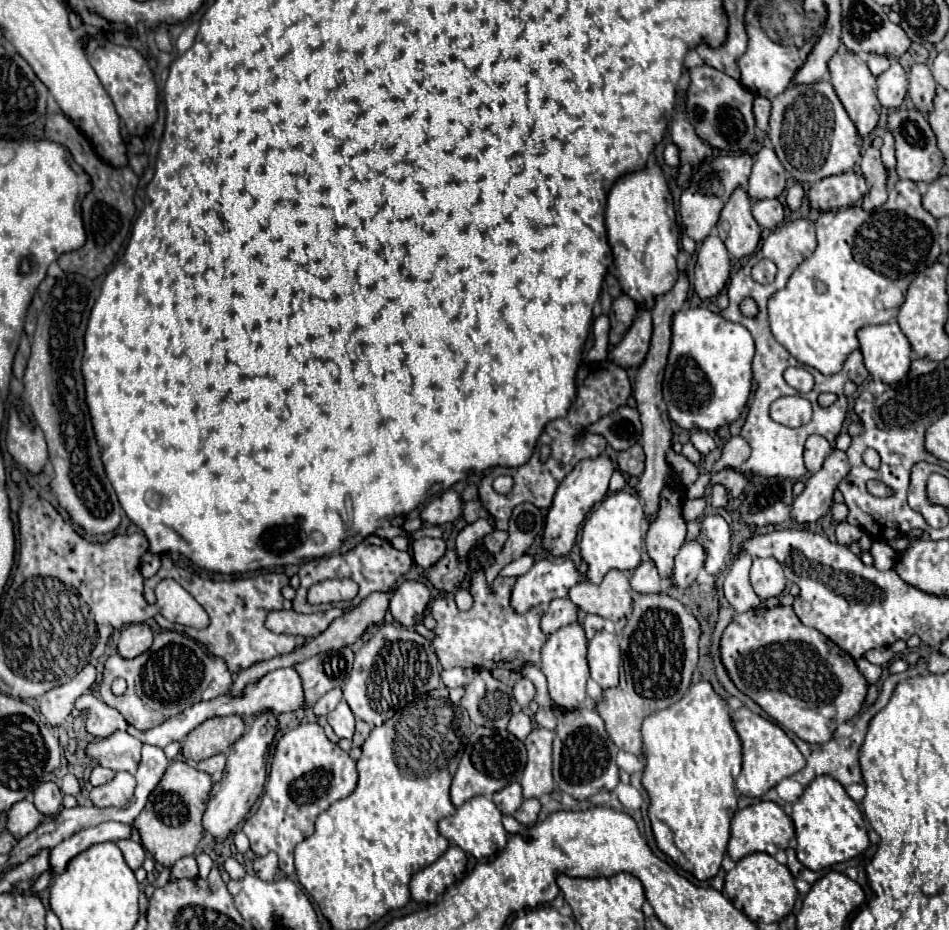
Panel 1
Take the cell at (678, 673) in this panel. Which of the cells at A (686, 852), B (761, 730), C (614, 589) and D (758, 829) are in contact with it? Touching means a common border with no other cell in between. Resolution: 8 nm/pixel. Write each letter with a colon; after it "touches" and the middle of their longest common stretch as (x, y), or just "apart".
A: touches (654, 713)
B: apart
C: touches (632, 607)
D: apart

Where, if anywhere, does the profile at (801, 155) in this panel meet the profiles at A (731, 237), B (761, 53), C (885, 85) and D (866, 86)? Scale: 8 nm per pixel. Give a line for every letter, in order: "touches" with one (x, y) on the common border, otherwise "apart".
A: apart
B: touches (782, 91)
C: apart
D: touches (843, 107)

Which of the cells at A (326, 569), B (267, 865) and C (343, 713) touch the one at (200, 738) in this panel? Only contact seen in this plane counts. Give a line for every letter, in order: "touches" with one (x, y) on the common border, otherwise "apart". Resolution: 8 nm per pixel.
A: apart
B: apart
C: apart

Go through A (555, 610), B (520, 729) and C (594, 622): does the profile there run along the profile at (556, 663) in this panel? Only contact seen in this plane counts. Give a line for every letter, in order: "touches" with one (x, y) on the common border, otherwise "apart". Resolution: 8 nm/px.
A: touches (561, 627)
B: apart
C: touches (584, 632)

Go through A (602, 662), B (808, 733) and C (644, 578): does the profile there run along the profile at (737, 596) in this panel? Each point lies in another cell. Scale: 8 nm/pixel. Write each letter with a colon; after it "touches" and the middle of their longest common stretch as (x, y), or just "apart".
A: apart
B: touches (746, 611)
C: apart

